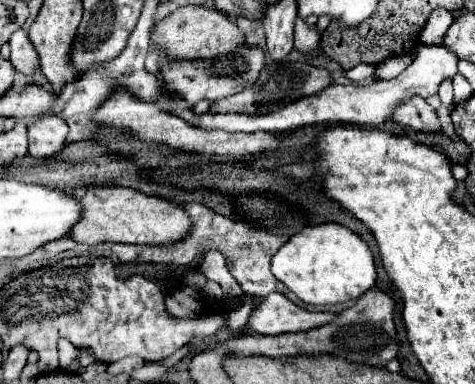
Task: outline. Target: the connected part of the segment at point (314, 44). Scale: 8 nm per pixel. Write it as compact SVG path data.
M297 17L297 23L295 23L295 47L303 53L321 51L321 33L315 27L305 25L301 17Z

